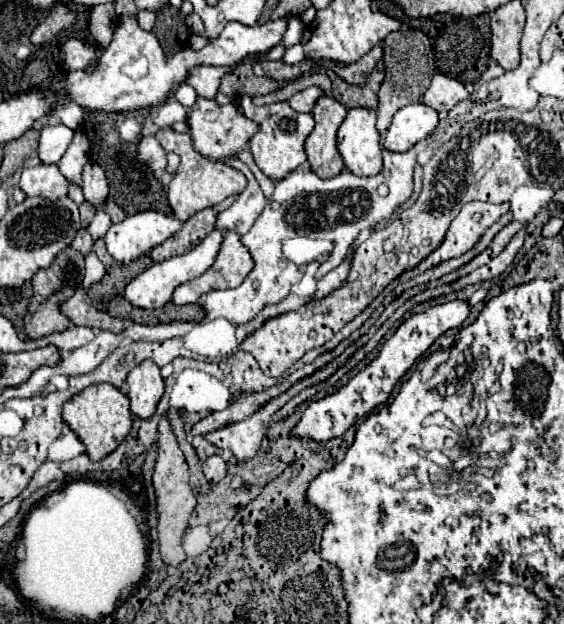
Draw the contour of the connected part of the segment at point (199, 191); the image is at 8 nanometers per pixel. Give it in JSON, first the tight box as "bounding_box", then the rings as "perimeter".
{"bounding_box":[156,128,246,222],"perimeter":[[[162,128],[156,132],[156,138],[160,140],[164,150],[172,150],[180,156],[178,172],[174,174],[174,178],[168,186],[168,204],[172,206],[178,220],[186,222],[196,212],[200,212],[208,206],[216,206],[222,200],[226,200],[228,196],[240,194],[246,188],[246,176],[240,170],[236,170],[224,162],[214,162],[214,160],[198,154],[192,146],[190,134],[180,134],[180,132],[174,132],[170,128]]]}

